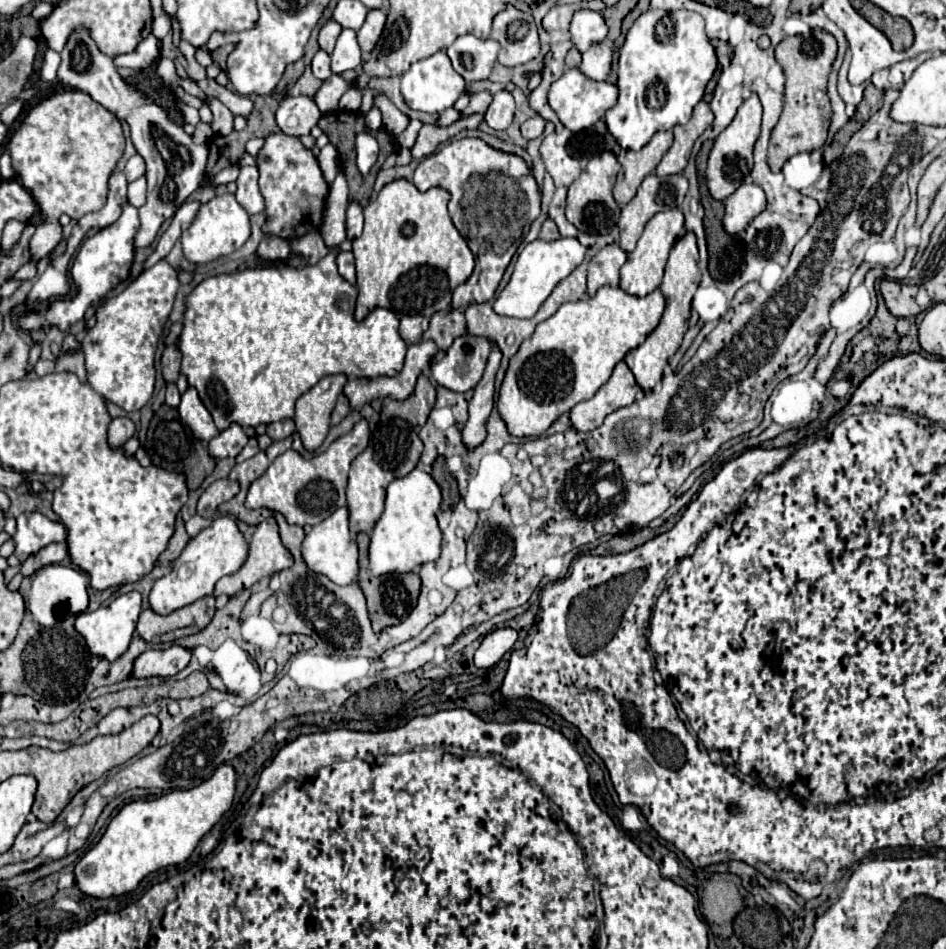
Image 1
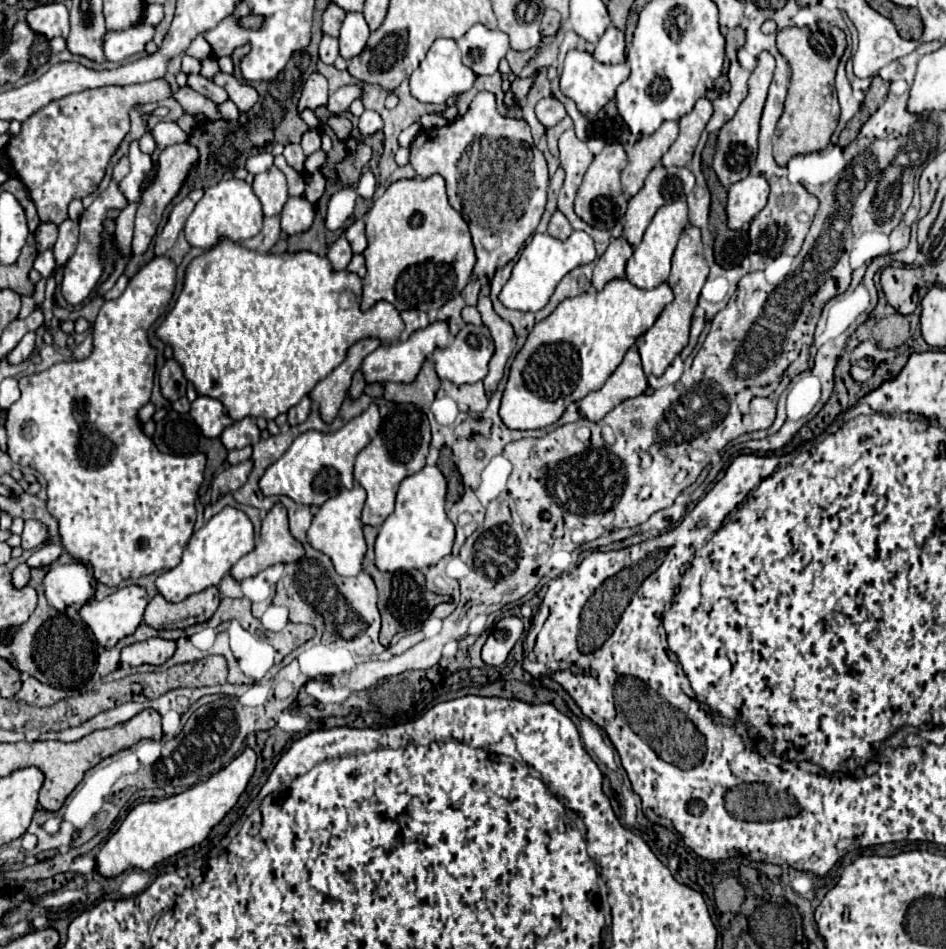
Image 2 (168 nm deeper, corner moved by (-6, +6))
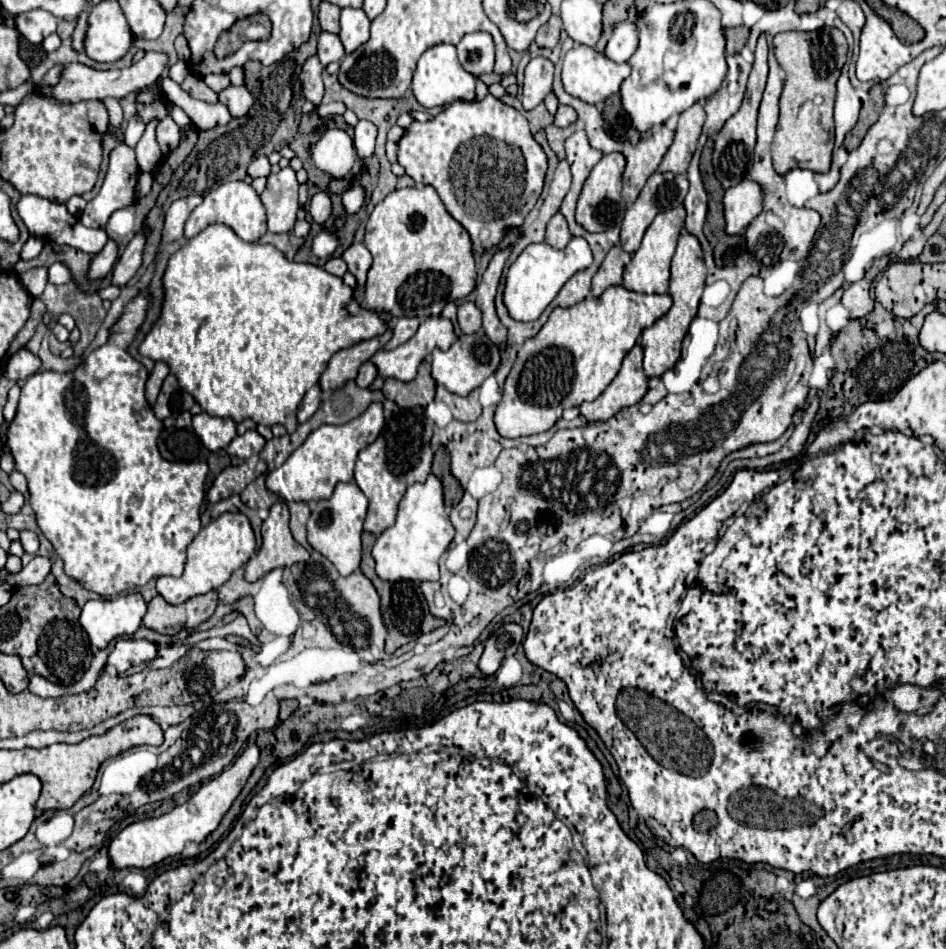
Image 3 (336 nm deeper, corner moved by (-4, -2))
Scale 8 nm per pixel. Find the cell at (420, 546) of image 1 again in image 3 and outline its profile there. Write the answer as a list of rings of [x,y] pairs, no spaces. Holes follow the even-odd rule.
[[[433,474],[427,476],[425,482],[417,482],[413,486],[407,488],[407,492],[403,494],[401,502],[399,502],[399,512],[397,512],[397,522],[387,528],[375,542],[371,554],[375,558],[375,570],[377,576],[389,582],[397,582],[400,580],[416,580],[415,585],[420,585],[418,580],[439,580],[439,558],[441,554],[447,550],[447,546],[451,544],[453,536],[455,536],[455,528],[449,520],[448,512],[445,513],[446,505],[444,503],[444,492],[441,488],[441,480]]]

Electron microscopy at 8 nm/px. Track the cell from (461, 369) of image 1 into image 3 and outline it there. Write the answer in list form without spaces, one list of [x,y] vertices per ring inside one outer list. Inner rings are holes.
[[[483,330],[471,334],[471,336],[461,336],[453,342],[453,346],[443,352],[439,348],[433,350],[433,378],[439,386],[445,386],[449,392],[467,396],[471,390],[479,388],[487,376],[491,376],[499,368],[499,348],[485,336]]]

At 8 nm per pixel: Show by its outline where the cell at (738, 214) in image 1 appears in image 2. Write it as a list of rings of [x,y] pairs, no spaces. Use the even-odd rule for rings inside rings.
[[[747,176],[731,184],[727,200],[729,228],[748,231],[753,216],[765,208],[767,196],[769,186],[761,176]]]

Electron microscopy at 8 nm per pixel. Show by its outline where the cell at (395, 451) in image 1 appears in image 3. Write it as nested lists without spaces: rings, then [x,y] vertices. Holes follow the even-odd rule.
[[[421,408],[391,410],[385,414],[383,432],[371,446],[359,452],[355,464],[355,482],[361,488],[361,492],[369,498],[369,510],[363,524],[365,532],[379,536],[385,528],[393,526],[397,516],[397,504],[405,494],[407,486],[421,482],[429,476],[431,460],[433,460],[429,440],[431,434],[427,428],[425,412]]]

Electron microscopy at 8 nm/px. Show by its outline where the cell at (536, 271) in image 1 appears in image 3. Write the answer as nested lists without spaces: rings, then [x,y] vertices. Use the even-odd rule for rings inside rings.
[[[571,238],[571,242],[563,250],[555,250],[549,244],[529,244],[517,260],[509,266],[505,292],[503,292],[503,304],[509,310],[509,316],[513,320],[537,320],[543,310],[551,304],[551,300],[557,296],[561,286],[575,274],[593,264],[593,254],[585,238]]]

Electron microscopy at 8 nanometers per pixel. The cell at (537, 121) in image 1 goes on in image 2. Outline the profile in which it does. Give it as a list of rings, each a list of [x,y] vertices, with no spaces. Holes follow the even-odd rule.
[[[553,96],[541,100],[535,110],[537,110],[537,118],[541,120],[541,124],[543,124],[545,128],[553,128],[555,124],[559,124],[559,122],[567,116],[565,106],[563,106],[559,100],[555,100]]]

